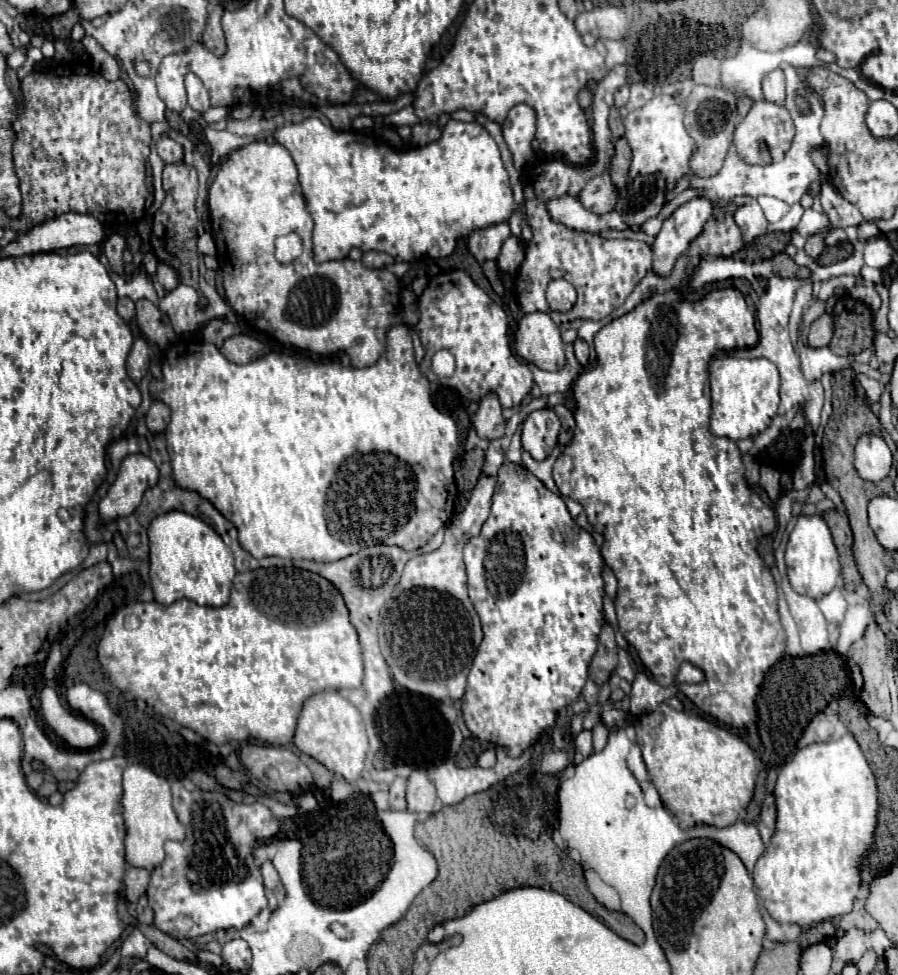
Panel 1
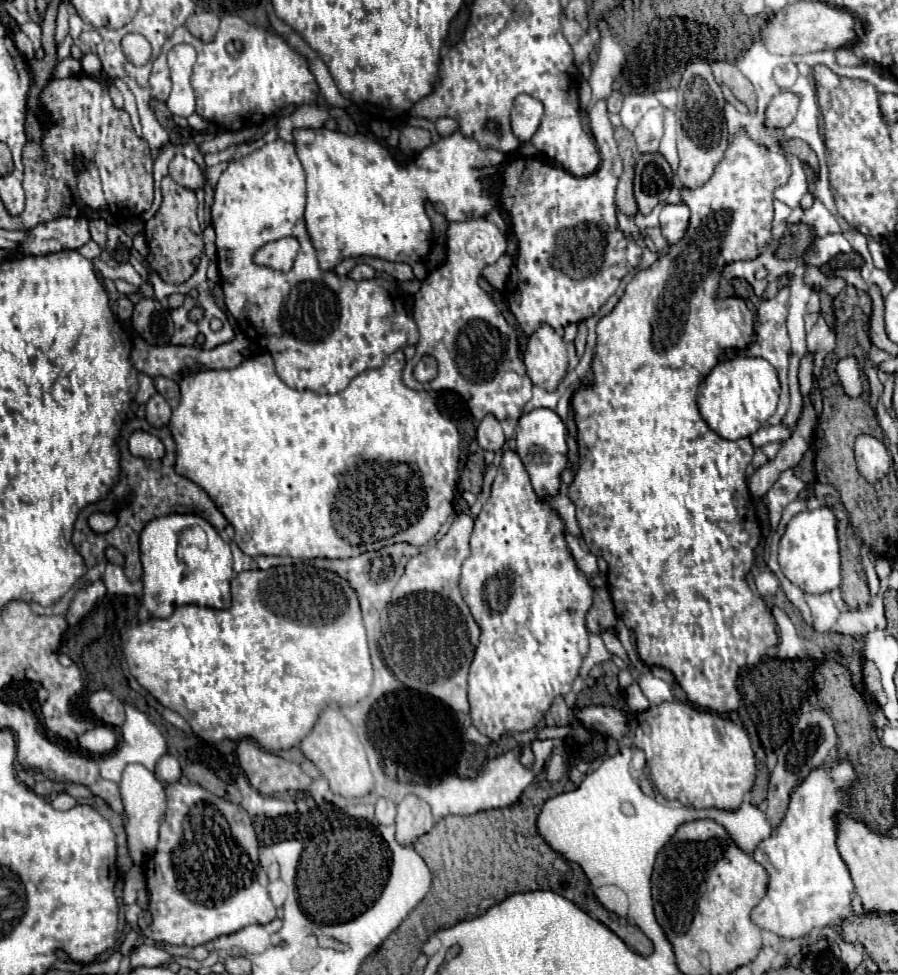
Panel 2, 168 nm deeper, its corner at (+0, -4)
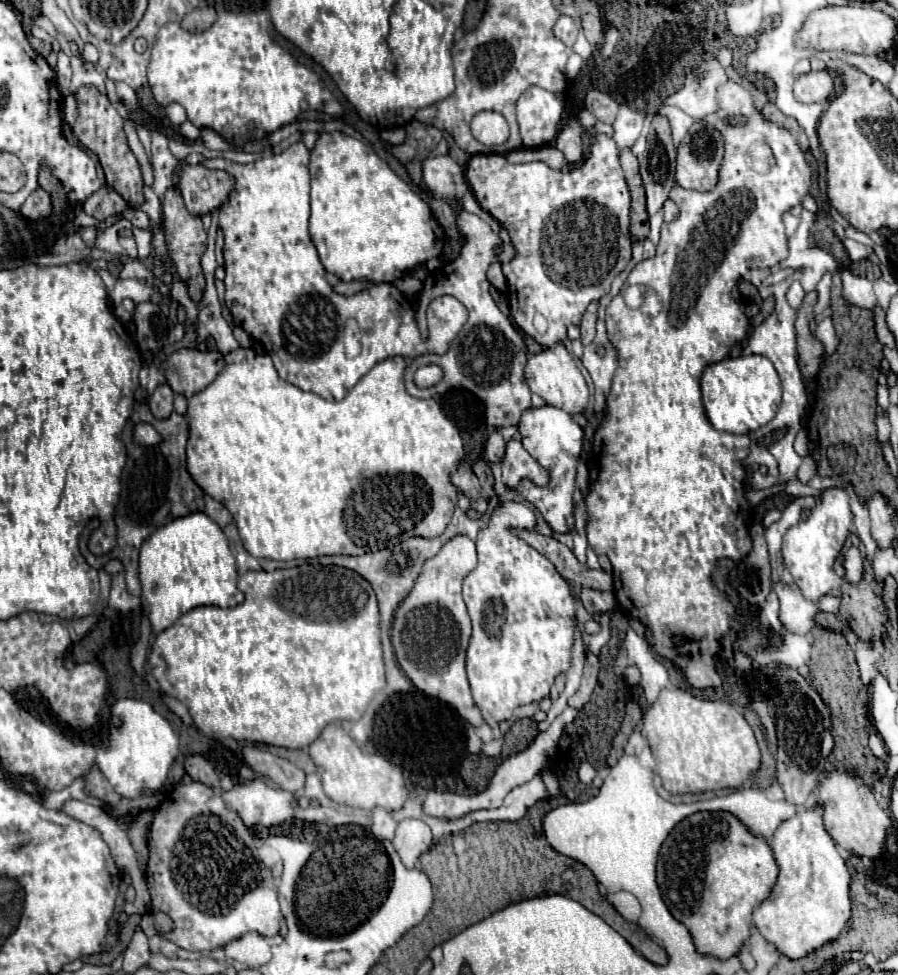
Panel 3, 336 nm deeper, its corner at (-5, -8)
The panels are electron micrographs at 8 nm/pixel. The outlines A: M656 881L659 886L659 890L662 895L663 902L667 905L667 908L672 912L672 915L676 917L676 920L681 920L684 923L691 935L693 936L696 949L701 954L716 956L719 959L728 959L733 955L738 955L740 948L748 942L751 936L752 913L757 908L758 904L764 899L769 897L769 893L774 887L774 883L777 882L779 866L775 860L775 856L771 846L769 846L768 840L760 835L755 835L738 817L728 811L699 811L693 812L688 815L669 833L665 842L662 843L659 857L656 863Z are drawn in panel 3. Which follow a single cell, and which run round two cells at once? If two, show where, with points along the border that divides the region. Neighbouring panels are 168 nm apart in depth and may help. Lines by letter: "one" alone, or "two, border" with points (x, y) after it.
A: one

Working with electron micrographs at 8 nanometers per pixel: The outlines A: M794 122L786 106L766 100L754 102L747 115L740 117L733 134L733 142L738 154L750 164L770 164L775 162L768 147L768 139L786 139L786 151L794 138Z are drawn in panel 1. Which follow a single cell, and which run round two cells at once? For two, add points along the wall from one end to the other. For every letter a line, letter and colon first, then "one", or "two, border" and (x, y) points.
A: one

